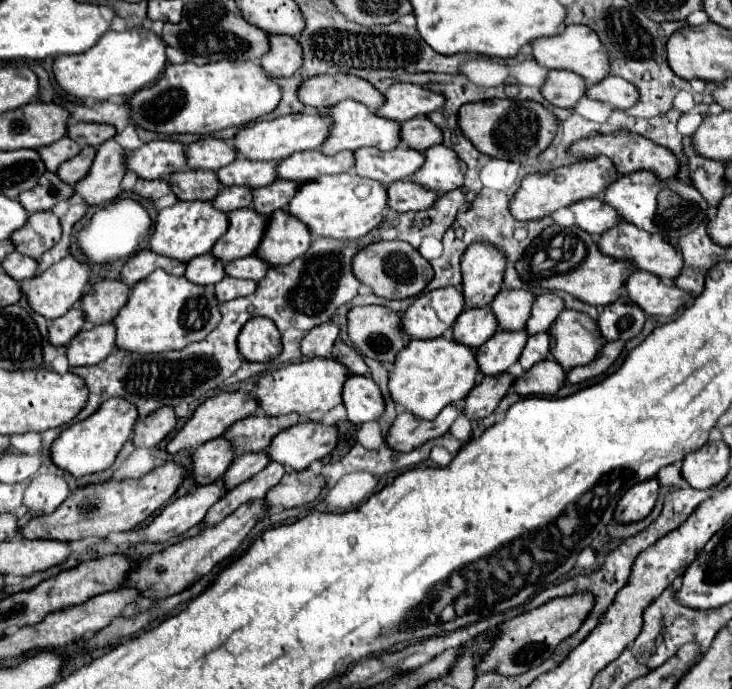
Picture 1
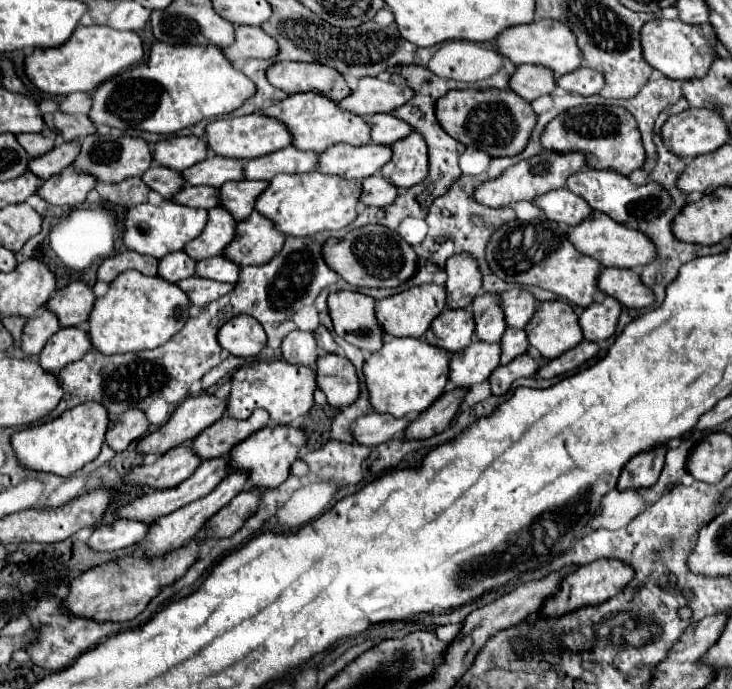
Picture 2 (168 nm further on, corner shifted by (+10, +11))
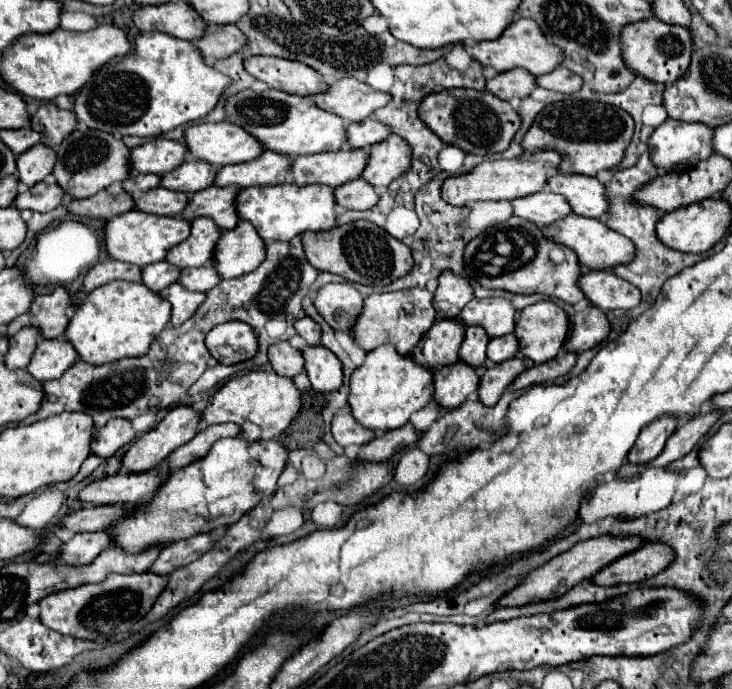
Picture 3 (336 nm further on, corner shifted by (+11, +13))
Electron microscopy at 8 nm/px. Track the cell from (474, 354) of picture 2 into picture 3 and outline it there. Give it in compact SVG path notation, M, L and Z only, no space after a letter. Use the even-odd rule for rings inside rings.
M458 361L434 371L434 401L444 409L456 409L470 393L478 389L478 385L478 371L472 371L472 367L464 367L464 363Z

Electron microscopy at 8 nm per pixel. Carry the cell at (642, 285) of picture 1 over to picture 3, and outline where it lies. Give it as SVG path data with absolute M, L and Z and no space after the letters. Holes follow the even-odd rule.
M584 271L580 277L580 287L584 295L592 301L592 305L600 307L602 311L612 309L632 309L638 307L642 301L640 289L612 275L612 271Z

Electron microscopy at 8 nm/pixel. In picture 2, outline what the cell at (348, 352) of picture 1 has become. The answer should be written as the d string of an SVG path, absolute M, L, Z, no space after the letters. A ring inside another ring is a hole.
M319 325L319 327L313 331L313 335L315 335L315 341L317 341L317 347L319 347L319 349L323 349L323 351L327 351L327 353L339 353L339 349L337 349L331 333L329 333L323 325Z

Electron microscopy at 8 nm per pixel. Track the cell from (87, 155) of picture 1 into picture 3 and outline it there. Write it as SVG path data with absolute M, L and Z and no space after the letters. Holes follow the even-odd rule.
M38 143L36 147L20 153L16 157L16 165L18 165L18 179L32 187L38 181L46 179L52 173L52 163L56 163L56 153L50 147L44 147L42 143Z

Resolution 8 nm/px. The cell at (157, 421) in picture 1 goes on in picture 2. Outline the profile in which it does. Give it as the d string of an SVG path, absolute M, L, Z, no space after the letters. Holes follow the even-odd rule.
M127 409L117 417L117 421L109 423L105 441L113 451L121 453L129 447L131 441L141 439L147 433L147 429L149 429L149 421L145 413L139 409Z

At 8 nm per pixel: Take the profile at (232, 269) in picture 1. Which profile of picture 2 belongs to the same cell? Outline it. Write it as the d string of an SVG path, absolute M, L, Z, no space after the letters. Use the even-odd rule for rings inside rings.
M211 257L205 261L199 261L195 267L195 277L201 279L213 279L223 283L235 283L239 277L239 267L233 265L233 261L225 261L225 257Z

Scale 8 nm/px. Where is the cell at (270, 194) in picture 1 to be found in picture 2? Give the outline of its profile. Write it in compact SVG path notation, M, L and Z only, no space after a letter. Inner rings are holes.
M229 181L219 187L219 207L227 209L235 221L245 221L253 211L257 193L269 185L267 181Z

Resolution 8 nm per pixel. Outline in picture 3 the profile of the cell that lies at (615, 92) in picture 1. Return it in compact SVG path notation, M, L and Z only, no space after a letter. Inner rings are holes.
M556 67L552 73L546 73L546 75L536 77L536 83L540 87L554 89L554 91L560 91L560 93L566 93L566 95L576 93L582 87L580 77L578 75L572 75L572 71L568 71L566 67Z

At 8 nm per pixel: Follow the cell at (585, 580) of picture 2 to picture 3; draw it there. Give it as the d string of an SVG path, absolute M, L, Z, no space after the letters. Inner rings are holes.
M662 543L642 545L640 549L622 555L620 559L606 565L600 573L592 575L590 581L598 587L614 587L624 583L642 583L652 575L660 573L672 561L672 549Z

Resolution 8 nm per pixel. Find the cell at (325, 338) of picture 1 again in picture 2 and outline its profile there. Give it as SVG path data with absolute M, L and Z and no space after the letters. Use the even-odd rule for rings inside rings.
M291 331L283 343L281 343L283 359L293 365L305 365L313 367L313 361L317 359L317 345L313 333L307 331Z

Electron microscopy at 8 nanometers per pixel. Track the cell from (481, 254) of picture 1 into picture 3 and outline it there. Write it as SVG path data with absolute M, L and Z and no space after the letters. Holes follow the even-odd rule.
M442 271L438 277L438 289L434 293L434 309L438 317L446 319L456 319L462 311L462 307L474 299L474 287L470 285L468 279L452 273L452 271Z

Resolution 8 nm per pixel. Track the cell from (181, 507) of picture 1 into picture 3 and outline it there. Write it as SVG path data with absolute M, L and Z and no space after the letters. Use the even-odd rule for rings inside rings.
M110 531L76 533L68 543L62 545L60 559L68 565L86 565L112 545L114 545L114 535Z

